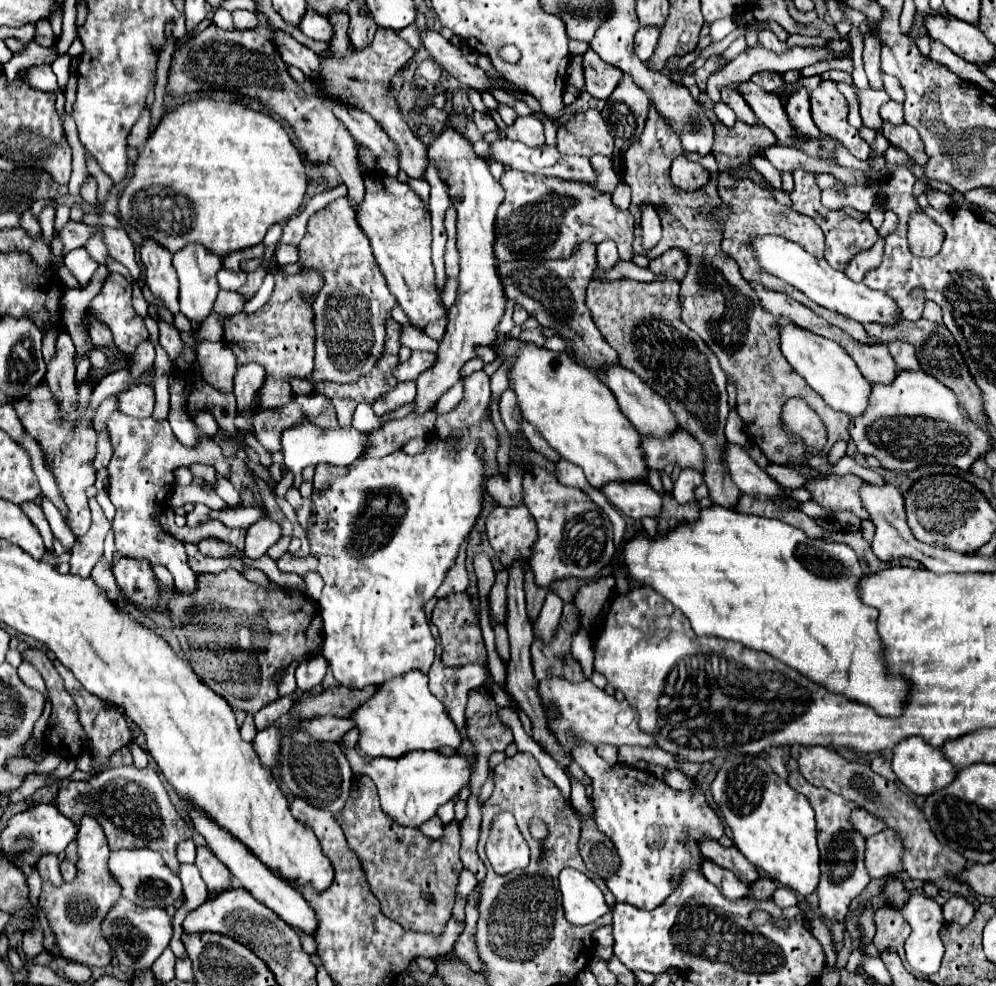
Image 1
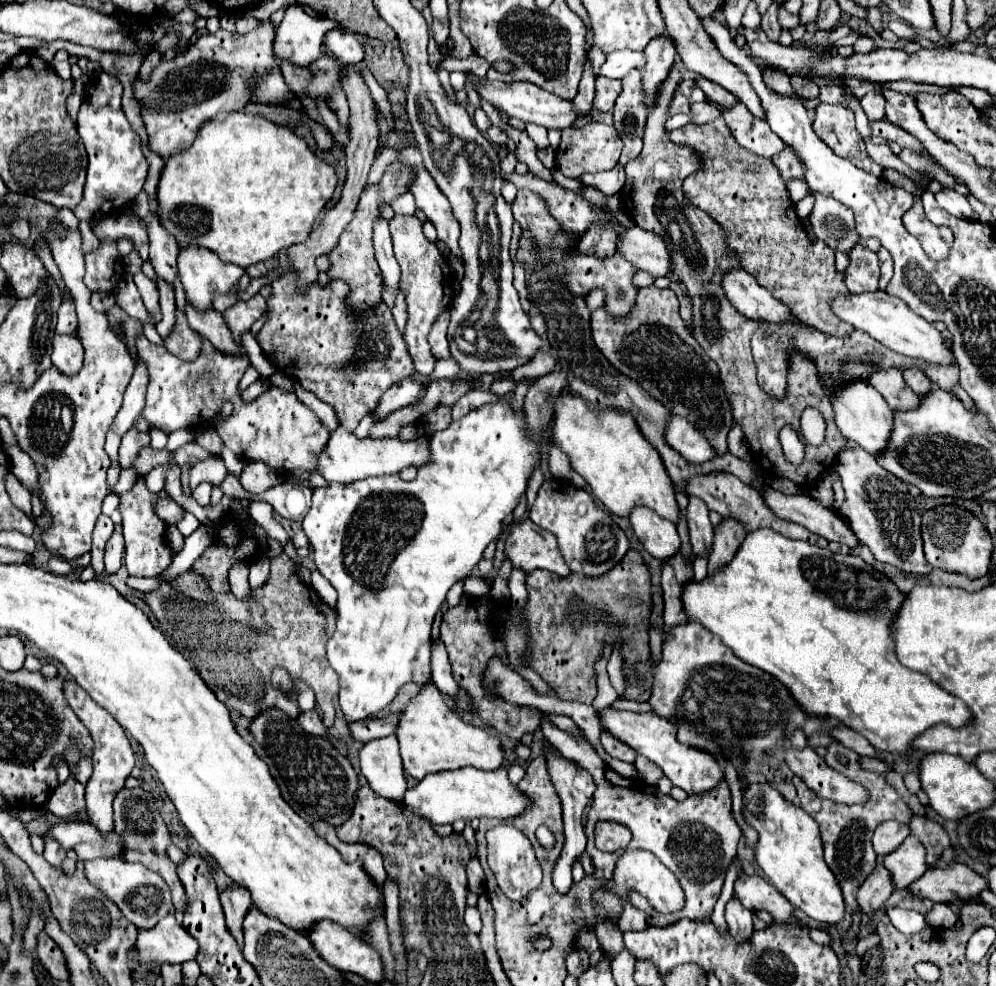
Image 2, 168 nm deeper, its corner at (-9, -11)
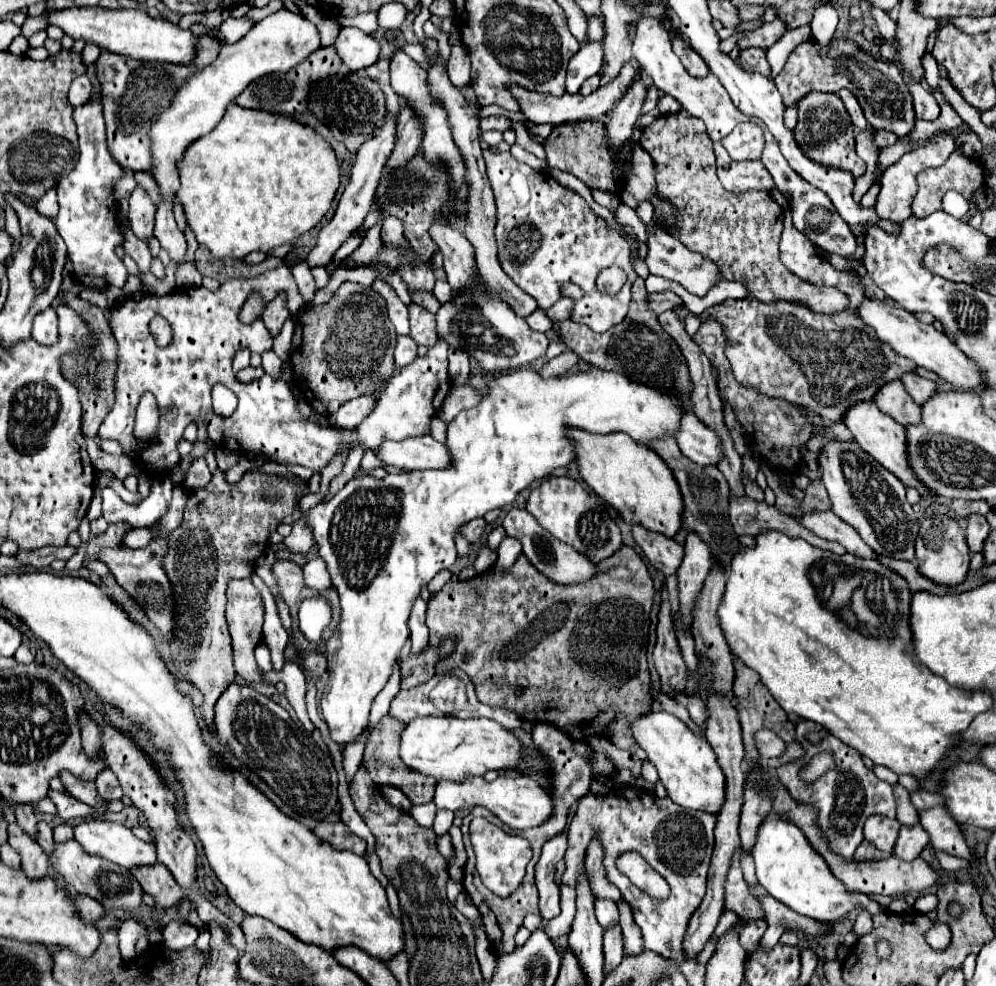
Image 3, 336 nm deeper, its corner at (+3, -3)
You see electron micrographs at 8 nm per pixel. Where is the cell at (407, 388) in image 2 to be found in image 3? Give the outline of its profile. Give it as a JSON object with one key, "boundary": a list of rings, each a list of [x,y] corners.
{"boundary":[[[372,395],[356,397],[356,399],[344,403],[336,413],[332,413],[328,417],[328,425],[336,427],[336,429],[354,429],[364,417],[368,417],[374,403],[376,403],[376,399]]]}

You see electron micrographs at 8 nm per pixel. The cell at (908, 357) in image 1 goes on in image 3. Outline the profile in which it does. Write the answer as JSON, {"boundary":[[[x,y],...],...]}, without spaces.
{"boundary":[[[906,373],[902,377],[902,383],[904,383],[906,391],[912,395],[912,399],[918,405],[926,403],[926,399],[930,399],[932,395],[936,395],[936,383],[934,381],[928,381],[928,379],[922,379],[916,373]]]}

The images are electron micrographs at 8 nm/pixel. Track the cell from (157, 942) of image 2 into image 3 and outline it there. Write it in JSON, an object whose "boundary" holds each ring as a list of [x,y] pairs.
{"boundary":[[[170,921],[164,931],[162,931],[162,943],[174,951],[180,951],[184,947],[190,947],[196,943],[198,935],[200,935],[200,929],[208,929],[208,923],[202,923],[200,927],[198,925],[190,925],[188,921]]]}

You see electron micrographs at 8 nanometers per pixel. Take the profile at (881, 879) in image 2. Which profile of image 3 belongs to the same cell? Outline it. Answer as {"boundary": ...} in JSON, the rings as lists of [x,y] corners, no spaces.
{"boundary":[[[866,839],[862,841],[862,845],[856,849],[856,853],[854,853],[854,859],[856,861],[870,861],[870,859],[886,859],[886,857],[890,857],[890,855],[886,855],[886,853],[882,853],[880,849],[876,849],[876,847],[872,847],[870,843],[866,843]]]}

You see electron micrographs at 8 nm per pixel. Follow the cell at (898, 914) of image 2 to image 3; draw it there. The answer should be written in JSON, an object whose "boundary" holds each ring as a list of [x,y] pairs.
{"boundary":[[[766,819],[758,831],[758,841],[754,845],[752,857],[756,861],[756,877],[768,895],[800,915],[822,923],[834,923],[858,907],[868,909],[872,915],[884,911],[884,907],[872,901],[868,895],[846,891],[846,887],[840,885],[832,875],[824,857],[812,849],[804,833],[790,821]]]}

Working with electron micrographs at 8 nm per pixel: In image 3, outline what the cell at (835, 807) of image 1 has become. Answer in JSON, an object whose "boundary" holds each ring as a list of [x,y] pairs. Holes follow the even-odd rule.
{"boundary":[[[798,719],[798,723],[796,723],[796,743],[802,745],[804,755],[800,759],[794,759],[794,761],[778,767],[776,777],[790,791],[792,799],[796,799],[800,803],[808,803],[808,805],[818,809],[818,825],[820,825],[820,831],[830,841],[830,847],[836,853],[840,853],[842,857],[852,859],[856,847],[864,841],[862,827],[864,827],[864,823],[870,815],[884,815],[884,817],[890,817],[890,819],[896,817],[896,799],[892,795],[892,785],[888,785],[886,781],[880,781],[874,775],[874,771],[866,769],[864,763],[862,763],[862,757],[852,747],[848,747],[840,739],[836,739],[834,735],[824,735],[822,743],[818,747],[810,745],[804,737],[810,731],[822,731],[822,727],[814,721]],[[820,751],[832,751],[836,767],[828,769],[816,783],[808,785],[798,777],[798,773]]]}

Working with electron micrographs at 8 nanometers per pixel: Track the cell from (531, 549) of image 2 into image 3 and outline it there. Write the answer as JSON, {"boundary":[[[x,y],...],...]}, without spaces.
{"boundary":[[[526,509],[508,511],[502,525],[506,529],[506,535],[512,535],[522,543],[522,553],[546,579],[552,579],[554,583],[560,585],[568,585],[568,583],[582,583],[590,577],[596,577],[596,563],[586,559],[586,555],[576,553],[574,547],[560,543],[550,531],[544,531],[544,527],[540,527],[540,523]]]}

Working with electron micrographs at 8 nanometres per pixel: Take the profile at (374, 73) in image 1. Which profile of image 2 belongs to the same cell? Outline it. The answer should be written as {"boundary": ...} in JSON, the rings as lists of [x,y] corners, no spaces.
{"boundary":[[[414,167],[414,171],[416,179],[412,179],[410,191],[416,197],[416,207],[422,209],[434,223],[438,237],[450,247],[450,251],[460,257],[460,225],[456,223],[456,217],[448,207],[448,199],[444,199],[444,193],[436,187],[436,181],[432,179],[432,175],[428,175],[428,171],[424,171],[424,167]]]}

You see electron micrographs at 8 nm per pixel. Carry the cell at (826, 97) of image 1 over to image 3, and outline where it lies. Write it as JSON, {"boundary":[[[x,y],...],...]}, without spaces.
{"boundary":[[[808,93],[798,101],[798,123],[794,127],[796,143],[808,155],[808,159],[816,159],[816,163],[824,163],[828,167],[840,167],[844,171],[852,171],[852,175],[862,177],[866,173],[864,161],[854,151],[854,127],[850,115],[834,93]]]}

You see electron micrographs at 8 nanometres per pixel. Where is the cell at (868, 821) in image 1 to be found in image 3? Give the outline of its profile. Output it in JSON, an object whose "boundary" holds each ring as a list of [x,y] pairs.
{"boundary":[[[872,815],[864,825],[864,837],[886,853],[892,853],[892,845],[896,845],[898,831],[900,831],[900,823],[896,819],[888,819],[880,815]]]}

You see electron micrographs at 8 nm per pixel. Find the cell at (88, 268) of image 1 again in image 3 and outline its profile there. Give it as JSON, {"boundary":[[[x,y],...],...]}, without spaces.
{"boundary":[[[100,99],[88,101],[74,109],[74,121],[80,137],[80,157],[72,173],[58,183],[60,211],[56,215],[56,227],[68,247],[68,257],[74,265],[74,277],[84,287],[124,287],[128,271],[116,255],[116,247],[122,245],[122,233],[118,223],[118,209],[112,193],[112,183],[124,175],[132,175],[130,169],[120,167],[106,147],[106,125],[102,117]]]}

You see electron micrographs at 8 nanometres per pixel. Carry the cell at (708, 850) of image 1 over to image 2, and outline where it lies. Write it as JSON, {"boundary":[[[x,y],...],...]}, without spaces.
{"boundary":[[[742,873],[734,883],[734,893],[752,913],[770,911],[774,921],[788,921],[794,907],[768,881],[758,875]]]}

